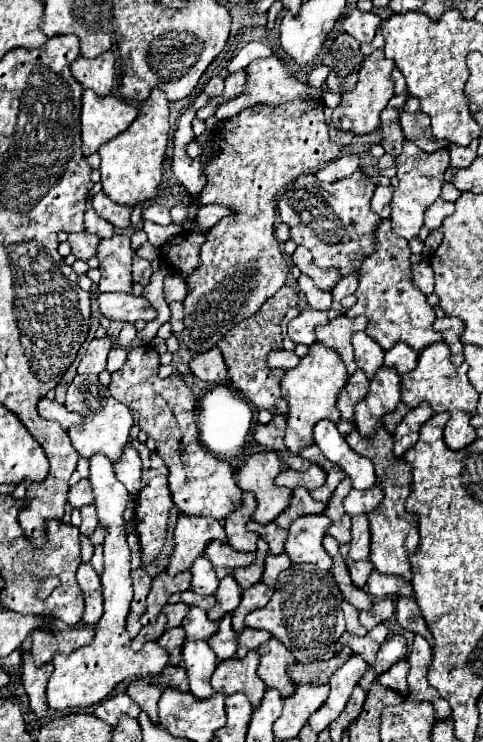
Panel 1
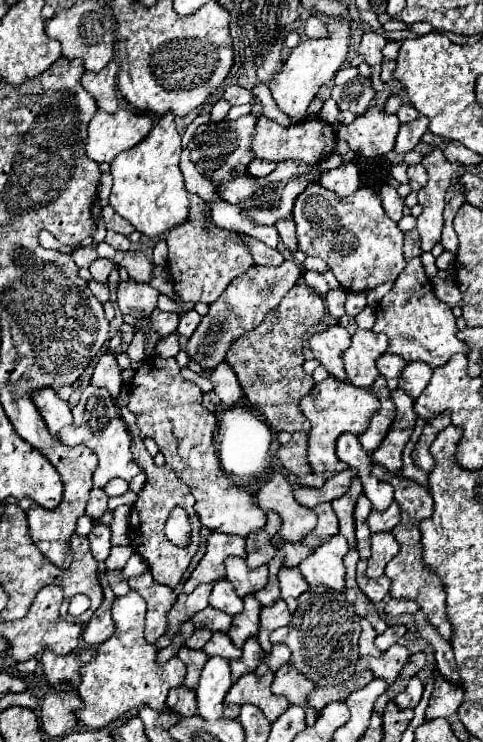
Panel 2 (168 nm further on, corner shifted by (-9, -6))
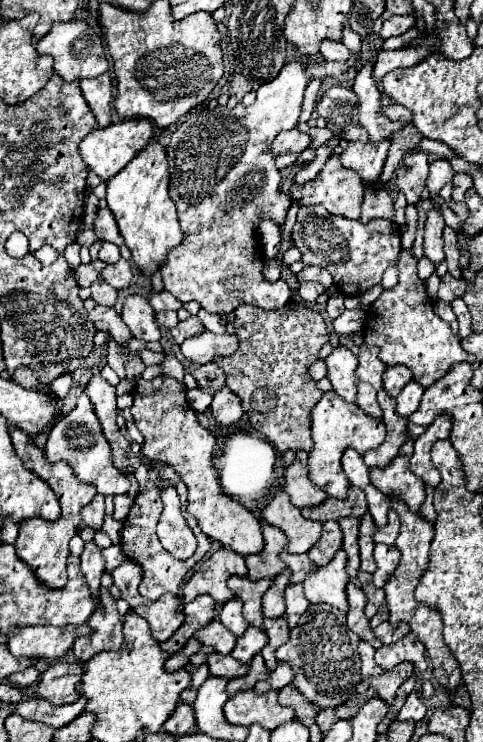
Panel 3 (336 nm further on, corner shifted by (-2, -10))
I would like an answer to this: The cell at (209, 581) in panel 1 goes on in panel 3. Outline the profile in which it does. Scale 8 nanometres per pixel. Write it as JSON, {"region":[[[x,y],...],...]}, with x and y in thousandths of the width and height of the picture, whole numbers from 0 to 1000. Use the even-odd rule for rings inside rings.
{"region":[[[480,806],[468,814],[460,814],[455,819],[455,838],[484,854],[497,857],[497,852],[505,852],[505,846],[513,844],[513,838],[501,830],[501,814],[497,809]]]}

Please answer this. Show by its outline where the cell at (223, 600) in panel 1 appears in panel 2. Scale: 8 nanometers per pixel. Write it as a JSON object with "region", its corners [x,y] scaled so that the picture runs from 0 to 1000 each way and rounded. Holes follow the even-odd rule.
{"region":[[[511,803],[503,811],[507,811],[503,825],[482,833],[482,841],[474,846],[474,860],[491,873],[499,873],[511,860],[536,854],[540,814],[528,809],[528,803]]]}

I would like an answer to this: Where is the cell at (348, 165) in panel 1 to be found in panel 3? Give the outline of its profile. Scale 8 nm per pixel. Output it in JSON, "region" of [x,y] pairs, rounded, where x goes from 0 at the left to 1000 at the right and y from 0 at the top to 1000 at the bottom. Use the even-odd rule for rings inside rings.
{"region":[[[696,208],[683,210],[646,245],[600,256],[600,267],[621,270],[621,275],[671,275],[679,286],[720,294],[745,294],[749,264],[754,248],[745,237],[712,226]]]}

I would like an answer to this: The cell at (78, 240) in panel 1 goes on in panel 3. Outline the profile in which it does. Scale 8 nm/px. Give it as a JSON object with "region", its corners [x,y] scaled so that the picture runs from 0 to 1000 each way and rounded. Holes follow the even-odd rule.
{"region":[[[211,375],[195,377],[190,385],[186,385],[186,391],[190,391],[190,402],[195,402],[203,410],[236,412],[236,407],[240,407],[240,391],[236,391],[228,383],[219,383]]]}

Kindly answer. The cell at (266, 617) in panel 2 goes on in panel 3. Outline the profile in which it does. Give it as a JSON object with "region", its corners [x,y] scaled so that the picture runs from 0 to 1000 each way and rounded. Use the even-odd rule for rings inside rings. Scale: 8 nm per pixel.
{"region":[[[547,833],[547,852],[555,857],[555,868],[542,873],[542,884],[551,889],[551,900],[567,903],[571,900],[571,887],[567,887],[567,876],[576,873],[576,868],[588,868],[596,863],[600,846],[592,841],[592,833]]]}

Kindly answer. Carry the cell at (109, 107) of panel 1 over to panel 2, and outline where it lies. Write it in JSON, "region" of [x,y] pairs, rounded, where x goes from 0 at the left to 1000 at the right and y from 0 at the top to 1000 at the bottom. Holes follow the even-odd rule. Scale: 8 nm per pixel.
{"region":[[[201,148],[180,175],[180,210],[197,218],[230,221],[242,208],[275,199],[317,173],[317,162],[304,154],[288,154],[275,148],[242,148],[238,154],[222,154]]]}

